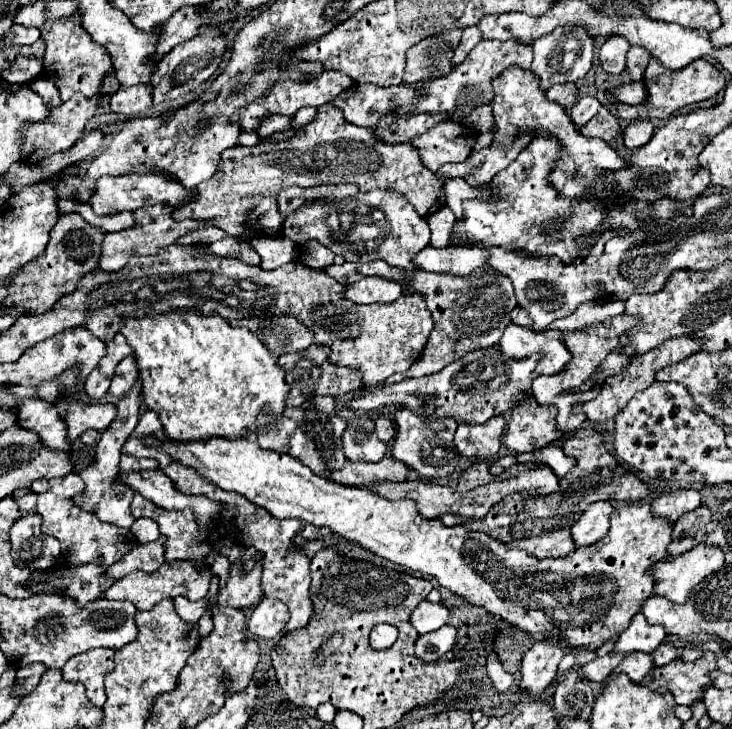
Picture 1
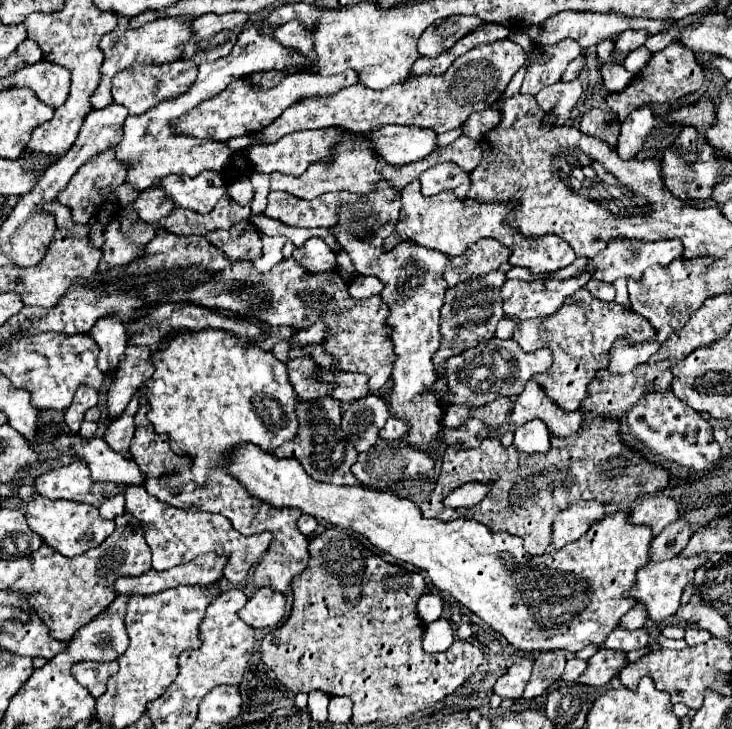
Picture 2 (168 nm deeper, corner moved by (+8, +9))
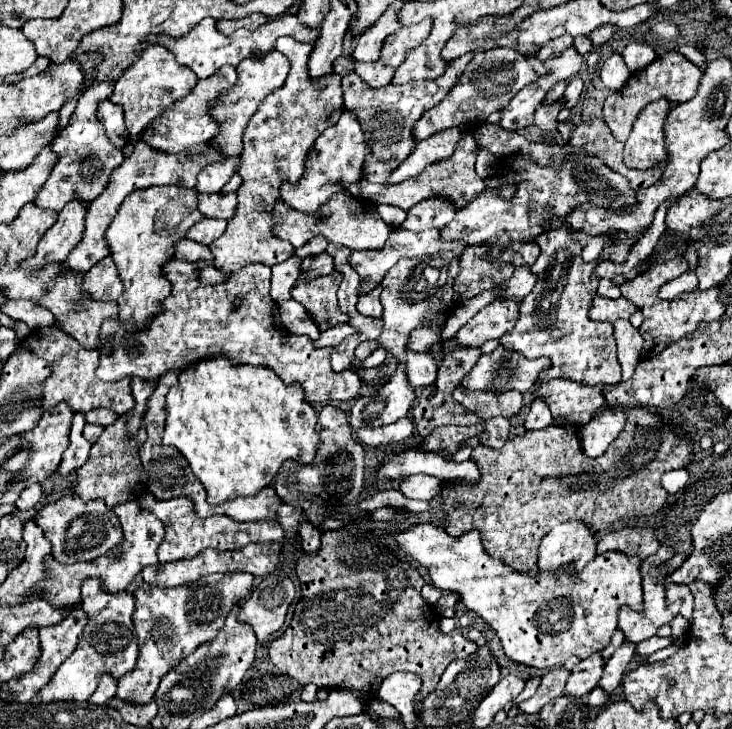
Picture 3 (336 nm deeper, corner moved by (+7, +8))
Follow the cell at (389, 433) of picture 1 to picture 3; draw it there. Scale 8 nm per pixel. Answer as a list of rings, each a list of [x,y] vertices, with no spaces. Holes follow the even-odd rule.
[[[409,417],[395,421],[391,425],[383,425],[383,427],[363,427],[357,431],[357,439],[365,445],[371,447],[381,447],[381,445],[391,445],[391,443],[399,443],[405,441],[407,437],[413,435],[413,421]]]

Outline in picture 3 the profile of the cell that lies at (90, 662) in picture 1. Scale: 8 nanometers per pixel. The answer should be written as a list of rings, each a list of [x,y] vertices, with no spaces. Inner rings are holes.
[[[101,677],[97,691],[91,695],[91,703],[95,705],[105,705],[117,691],[117,681],[113,681],[113,677]]]

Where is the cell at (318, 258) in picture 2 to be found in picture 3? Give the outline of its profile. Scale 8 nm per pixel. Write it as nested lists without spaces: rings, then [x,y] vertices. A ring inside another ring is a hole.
[[[313,257],[303,259],[301,277],[299,277],[297,285],[291,289],[291,295],[311,313],[319,331],[327,331],[329,327],[343,325],[349,321],[349,315],[343,313],[337,303],[337,289],[341,285],[343,275],[335,271],[329,277],[321,277],[317,281],[307,281],[305,269],[309,267],[311,259]]]

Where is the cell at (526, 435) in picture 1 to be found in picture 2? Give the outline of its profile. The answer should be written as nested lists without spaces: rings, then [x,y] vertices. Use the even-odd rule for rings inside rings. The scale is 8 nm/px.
[[[530,380],[524,388],[524,392],[516,398],[514,408],[510,412],[510,422],[514,426],[522,426],[528,420],[542,420],[548,426],[548,432],[566,438],[572,432],[576,432],[576,428],[580,428],[582,424],[582,412],[562,412],[546,394],[544,390]]]

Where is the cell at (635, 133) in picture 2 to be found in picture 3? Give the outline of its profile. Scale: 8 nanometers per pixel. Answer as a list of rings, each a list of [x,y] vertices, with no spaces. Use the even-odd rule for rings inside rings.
[[[659,99],[643,109],[641,117],[635,121],[629,139],[625,141],[625,165],[631,169],[651,169],[667,161],[665,133],[663,125],[669,115],[671,103]]]

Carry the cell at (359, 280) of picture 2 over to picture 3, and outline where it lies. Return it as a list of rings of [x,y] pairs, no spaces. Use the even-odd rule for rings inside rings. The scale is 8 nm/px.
[[[381,287],[379,289],[373,289],[373,293],[367,293],[365,297],[359,297],[357,301],[357,311],[365,317],[375,317],[379,319],[383,315],[383,307],[379,303],[379,293],[381,293]]]

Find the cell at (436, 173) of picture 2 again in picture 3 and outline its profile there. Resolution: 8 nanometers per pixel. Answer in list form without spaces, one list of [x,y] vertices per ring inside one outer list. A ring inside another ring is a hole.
[[[421,201],[413,209],[407,211],[407,219],[401,229],[407,231],[423,231],[423,229],[443,229],[455,217],[453,205],[449,201]]]

